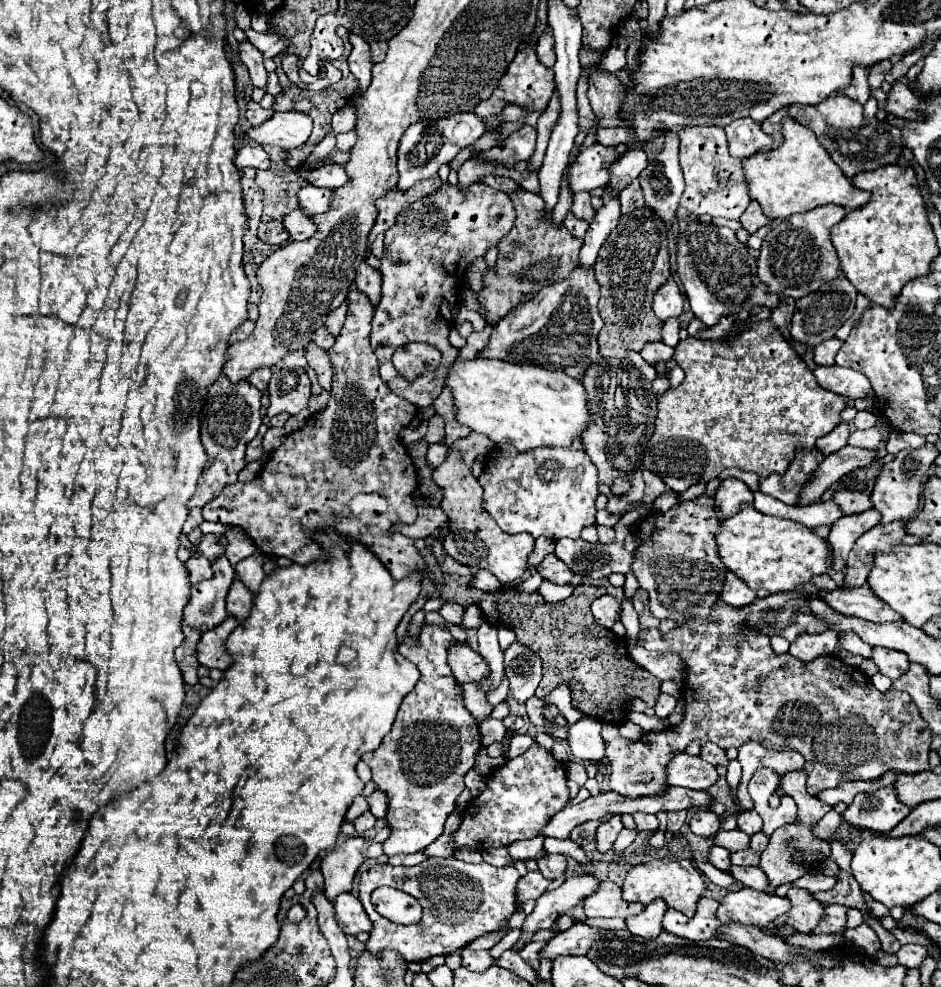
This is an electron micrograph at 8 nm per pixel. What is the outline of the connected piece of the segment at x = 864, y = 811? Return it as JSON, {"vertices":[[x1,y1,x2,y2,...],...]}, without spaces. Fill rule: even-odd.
{"vertices":[[885,787,873,793,859,793,845,811,845,821,857,829,869,829,871,833,889,833,907,815,909,807,903,807,895,799,895,789]]}

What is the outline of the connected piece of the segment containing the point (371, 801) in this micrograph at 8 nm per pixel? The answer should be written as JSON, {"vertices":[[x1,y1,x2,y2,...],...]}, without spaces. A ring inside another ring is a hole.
{"vertices":[[373,791,369,797,367,797,367,805,369,805,369,811,377,817,377,819,383,819,383,815,387,813,387,795,379,793,379,791]]}

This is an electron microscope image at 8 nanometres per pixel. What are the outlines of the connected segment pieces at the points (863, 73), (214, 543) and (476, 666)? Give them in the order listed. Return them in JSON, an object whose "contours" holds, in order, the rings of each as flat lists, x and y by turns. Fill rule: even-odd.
{"contours":[[[857,65,853,69,853,79,851,79,851,85,845,87,841,93,845,93,849,99,853,101,859,101,859,103,865,103,871,95,871,89,869,89,869,83,867,83,867,75,869,75,869,69,867,67,861,67]],[[203,535,197,545,197,553,207,557,209,561,215,561,219,555,225,553,225,545,227,545,225,535]],[[465,643,451,647,449,665,459,683,479,683,489,677,489,665]]]}

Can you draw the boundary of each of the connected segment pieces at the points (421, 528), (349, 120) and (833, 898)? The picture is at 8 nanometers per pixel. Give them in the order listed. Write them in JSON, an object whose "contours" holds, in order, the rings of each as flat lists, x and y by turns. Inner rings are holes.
{"contours":[[[421,497,421,501,419,501,419,519,413,525,397,525,391,531,399,531,405,537,413,537,413,539,417,539,417,537,425,539,435,529,445,527,447,523,449,523,449,517,443,513,443,509,441,507,431,507,427,497,425,499]],[[345,105,345,107,341,107,341,109,333,115,331,129,333,129,335,135,353,129,353,125,355,125,355,111,353,111,353,105]],[[839,871,837,885,831,891,817,891,811,895,815,899,819,899,821,903,837,903,837,905,859,909,863,915,867,915,867,911,869,911,865,897,859,891,859,883,855,883,855,877,847,871]]]}

